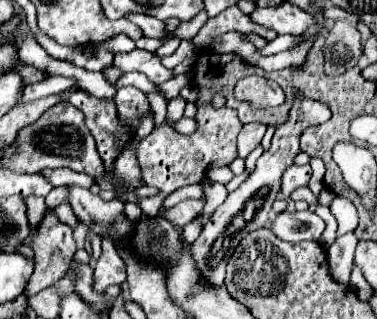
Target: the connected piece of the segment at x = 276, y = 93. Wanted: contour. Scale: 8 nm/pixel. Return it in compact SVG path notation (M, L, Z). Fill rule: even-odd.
M251 75L251 77L238 81L234 92L237 100L252 100L258 109L277 107L285 101L285 95L275 81L269 81L265 77L257 77L257 75Z

